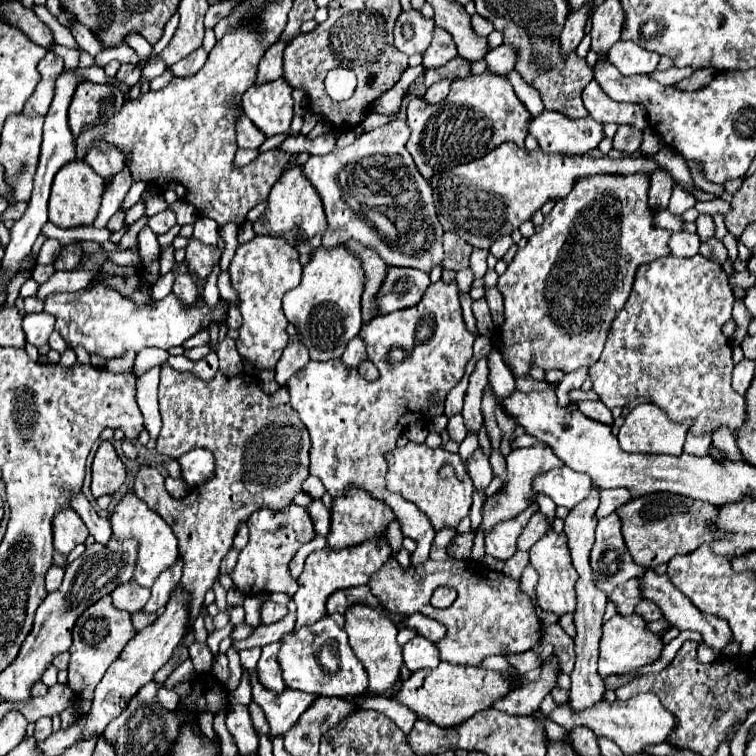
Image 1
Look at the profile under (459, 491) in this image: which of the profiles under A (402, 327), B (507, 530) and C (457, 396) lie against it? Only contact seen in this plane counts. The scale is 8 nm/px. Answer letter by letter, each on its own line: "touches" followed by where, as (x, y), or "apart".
A: touches (386, 462)
B: apart
C: apart

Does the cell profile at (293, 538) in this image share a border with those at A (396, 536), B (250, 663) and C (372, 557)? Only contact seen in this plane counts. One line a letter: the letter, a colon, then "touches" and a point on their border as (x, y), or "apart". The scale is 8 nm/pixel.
A: apart
B: apart
C: touches (298, 587)

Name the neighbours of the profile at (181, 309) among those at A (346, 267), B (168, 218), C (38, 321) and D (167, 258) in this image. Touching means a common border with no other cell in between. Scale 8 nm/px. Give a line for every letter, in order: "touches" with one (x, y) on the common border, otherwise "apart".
A: apart
B: apart
C: touches (52, 316)
D: apart

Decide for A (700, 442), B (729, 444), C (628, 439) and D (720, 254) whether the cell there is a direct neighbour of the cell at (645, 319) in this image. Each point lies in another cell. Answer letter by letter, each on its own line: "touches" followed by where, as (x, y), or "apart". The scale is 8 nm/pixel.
A: touches (699, 434)
B: touches (721, 426)
C: touches (672, 419)
D: touches (710, 259)

